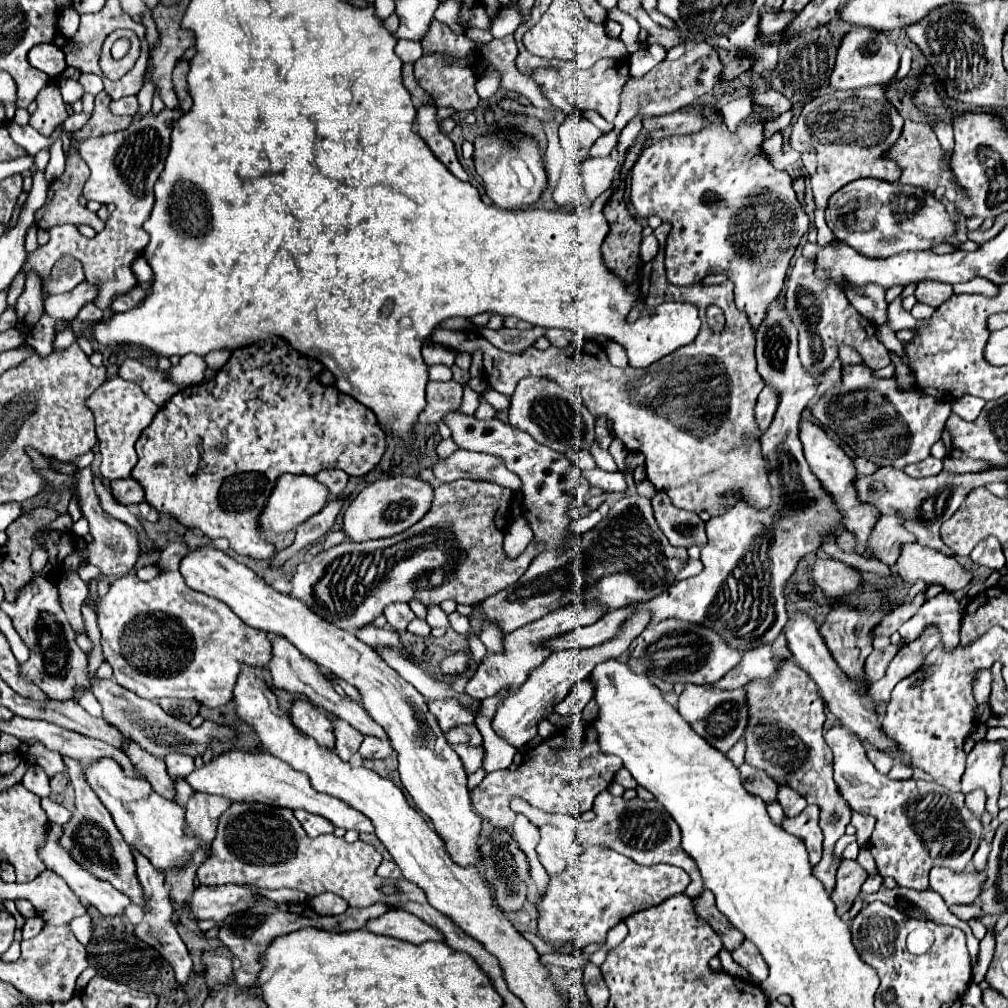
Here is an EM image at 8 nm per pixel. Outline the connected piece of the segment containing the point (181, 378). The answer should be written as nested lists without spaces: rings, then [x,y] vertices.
[[[185,354],[181,356],[179,364],[173,366],[169,370],[173,382],[181,382],[181,384],[197,384],[205,378],[205,370],[207,370],[207,362],[203,356],[197,354]]]

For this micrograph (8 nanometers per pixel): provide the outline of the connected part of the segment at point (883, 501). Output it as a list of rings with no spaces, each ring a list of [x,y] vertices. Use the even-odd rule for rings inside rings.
[[[893,466],[879,468],[871,476],[859,476],[855,480],[857,494],[863,502],[869,502],[879,508],[881,514],[899,514],[903,518],[905,528],[917,536],[919,544],[935,548],[947,556],[955,556],[955,552],[943,544],[939,536],[941,524],[955,514],[955,510],[961,506],[965,496],[977,488],[993,482],[991,472],[981,472],[981,474],[951,474],[941,470],[939,476],[933,478],[909,478],[903,470],[897,470]],[[937,488],[939,488],[939,500],[937,500]]]

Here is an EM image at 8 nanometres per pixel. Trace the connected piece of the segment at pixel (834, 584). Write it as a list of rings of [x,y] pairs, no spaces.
[[[815,560],[813,578],[825,596],[839,600],[859,588],[861,574],[839,560]]]

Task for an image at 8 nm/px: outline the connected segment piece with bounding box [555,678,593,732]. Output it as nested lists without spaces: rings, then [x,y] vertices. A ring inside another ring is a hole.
[[[589,678],[581,680],[573,690],[571,694],[559,702],[555,706],[555,712],[557,714],[563,714],[563,716],[570,716],[571,722],[563,730],[573,730],[573,732],[583,732],[586,729],[588,723],[584,723],[580,714],[581,710],[585,708],[585,704],[593,698],[593,682],[589,682]]]

